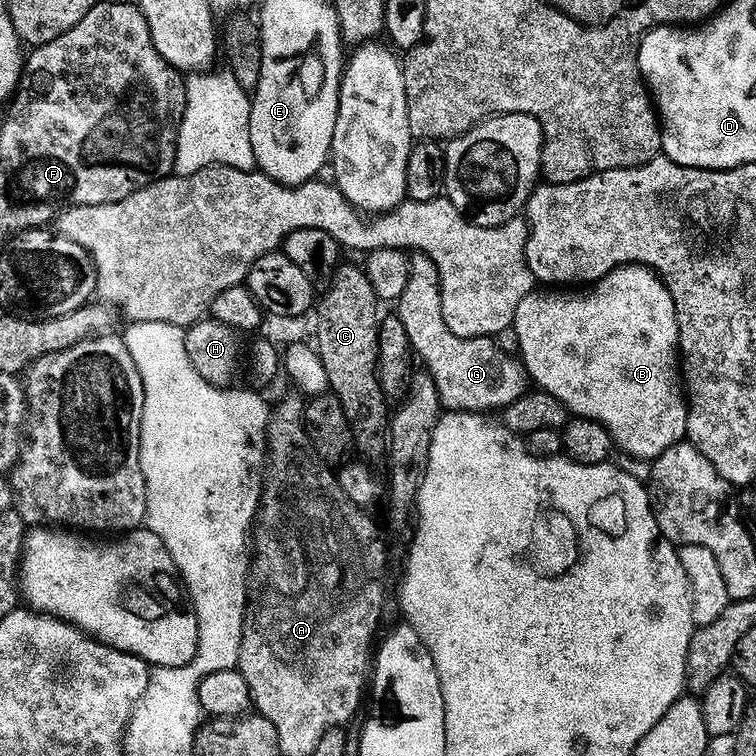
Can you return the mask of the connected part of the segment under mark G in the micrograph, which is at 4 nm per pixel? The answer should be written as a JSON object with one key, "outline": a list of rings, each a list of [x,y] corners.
{"outline":[[[413,251],[408,261],[408,277],[406,288],[402,290],[399,300],[394,304],[395,315],[402,318],[402,326],[406,330],[406,338],[411,349],[421,356],[423,367],[430,374],[434,386],[438,390],[441,409],[450,412],[483,412],[491,413],[491,408],[503,410],[514,403],[519,396],[529,391],[530,377],[524,370],[523,363],[515,355],[512,356],[491,336],[475,336],[474,338],[458,338],[458,334],[450,334],[446,326],[446,318],[442,318],[442,298],[440,297],[440,275],[438,266],[424,252]]]}

